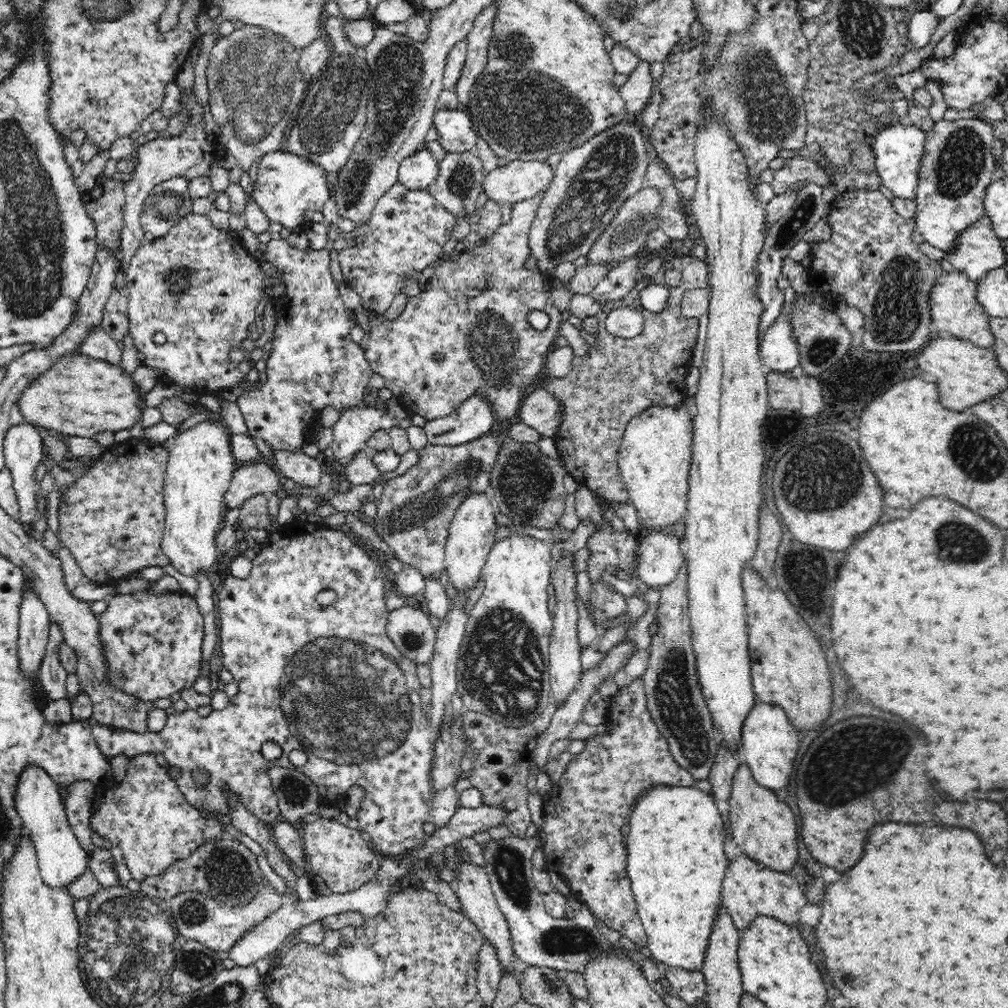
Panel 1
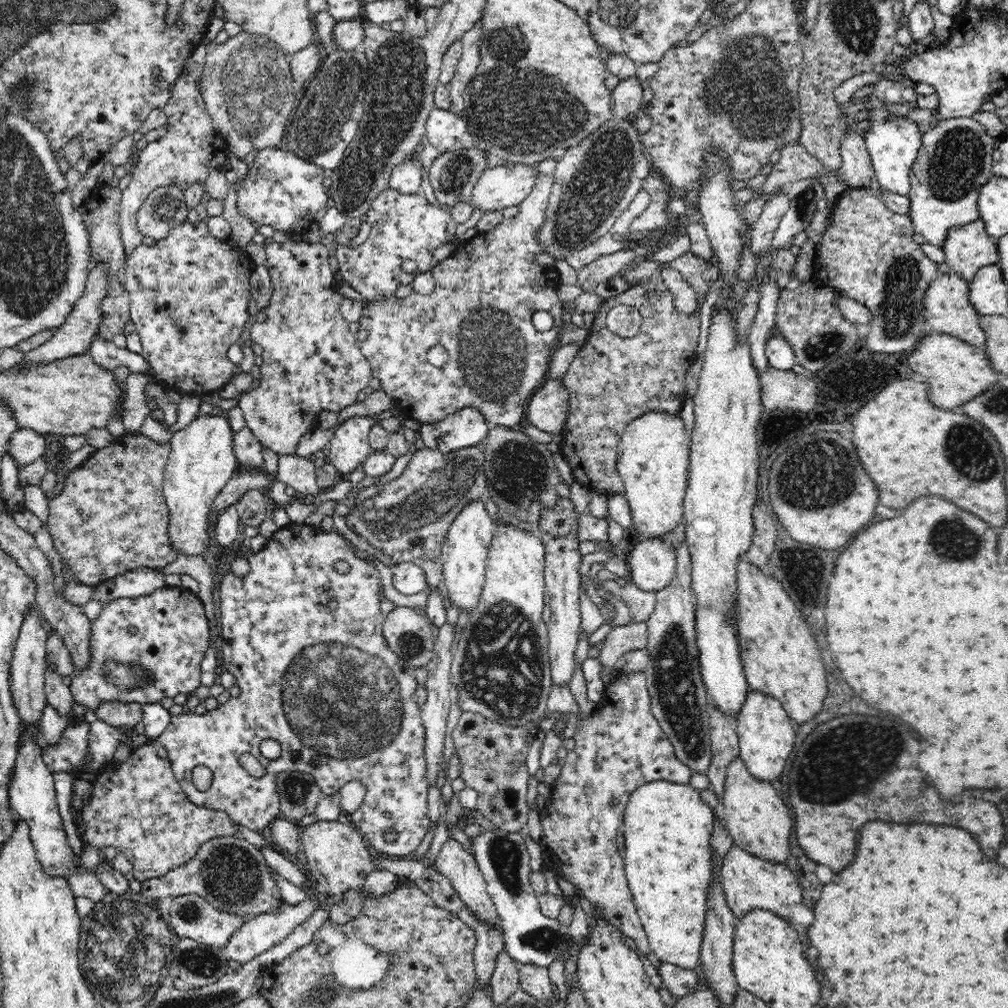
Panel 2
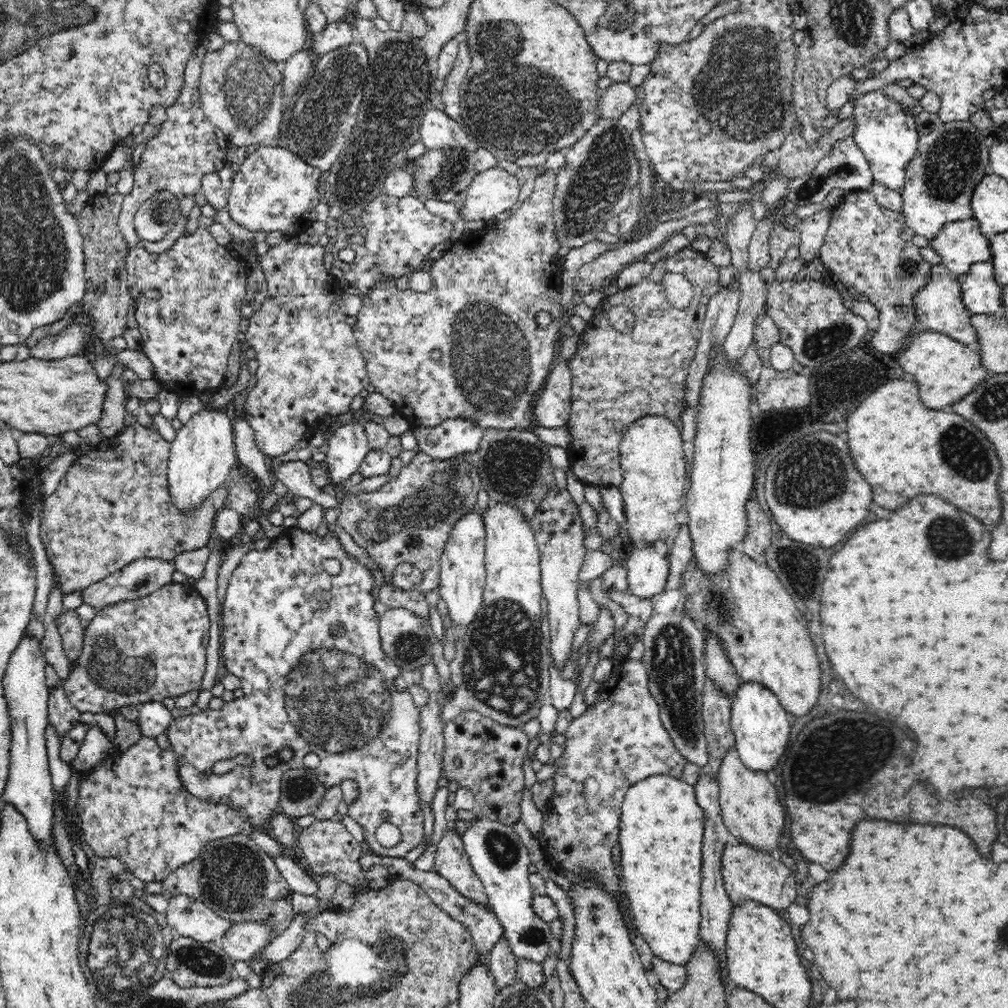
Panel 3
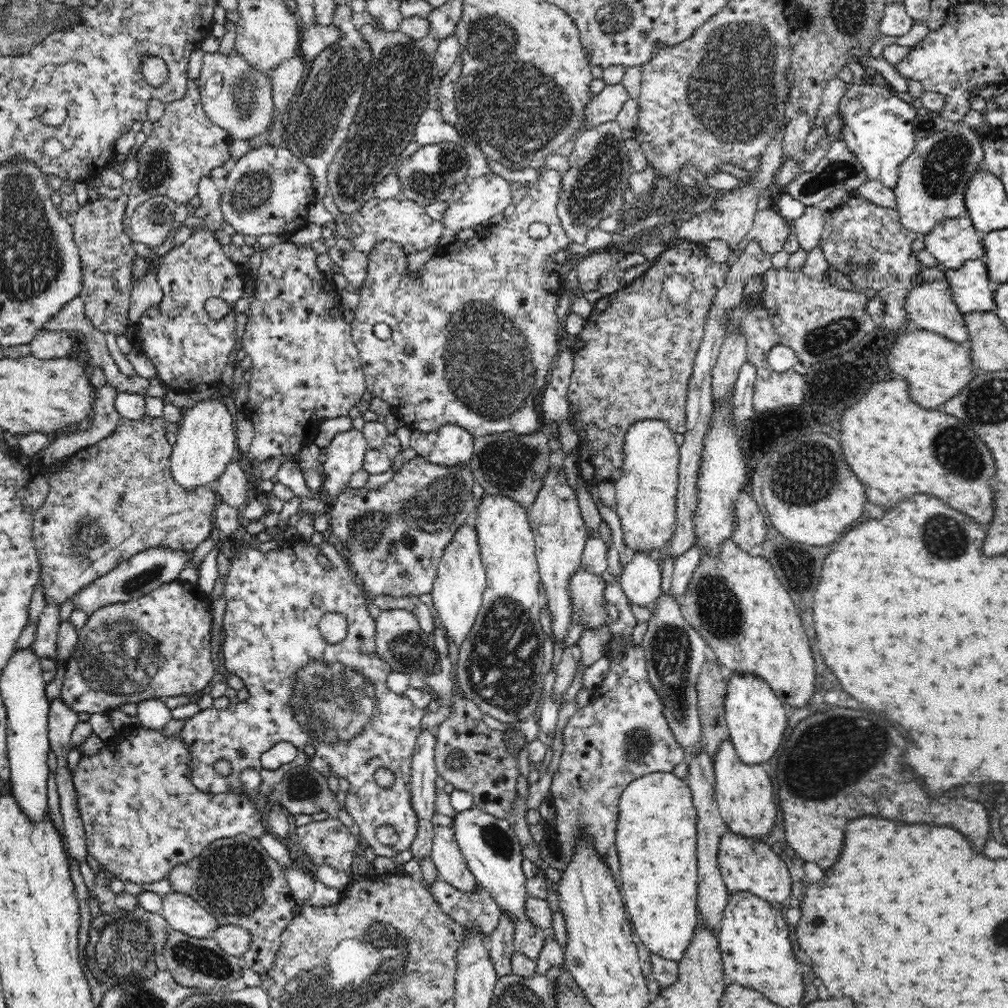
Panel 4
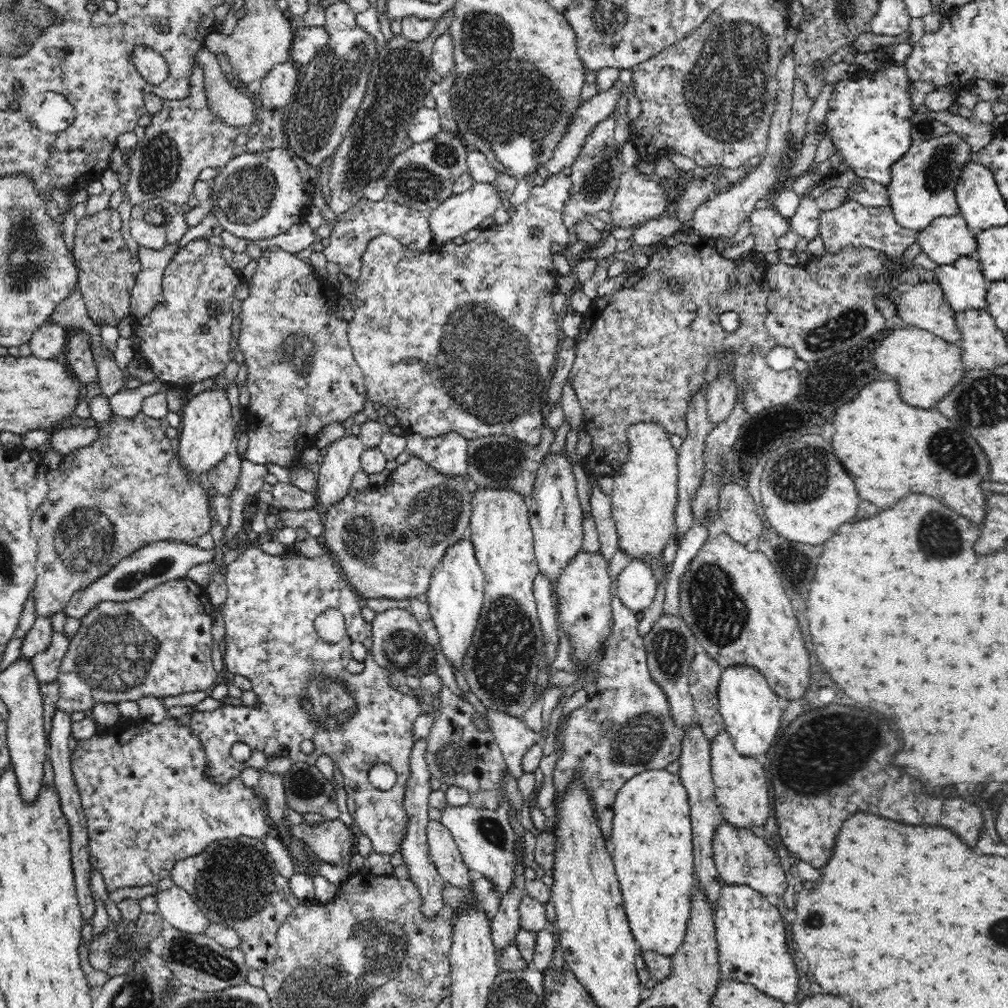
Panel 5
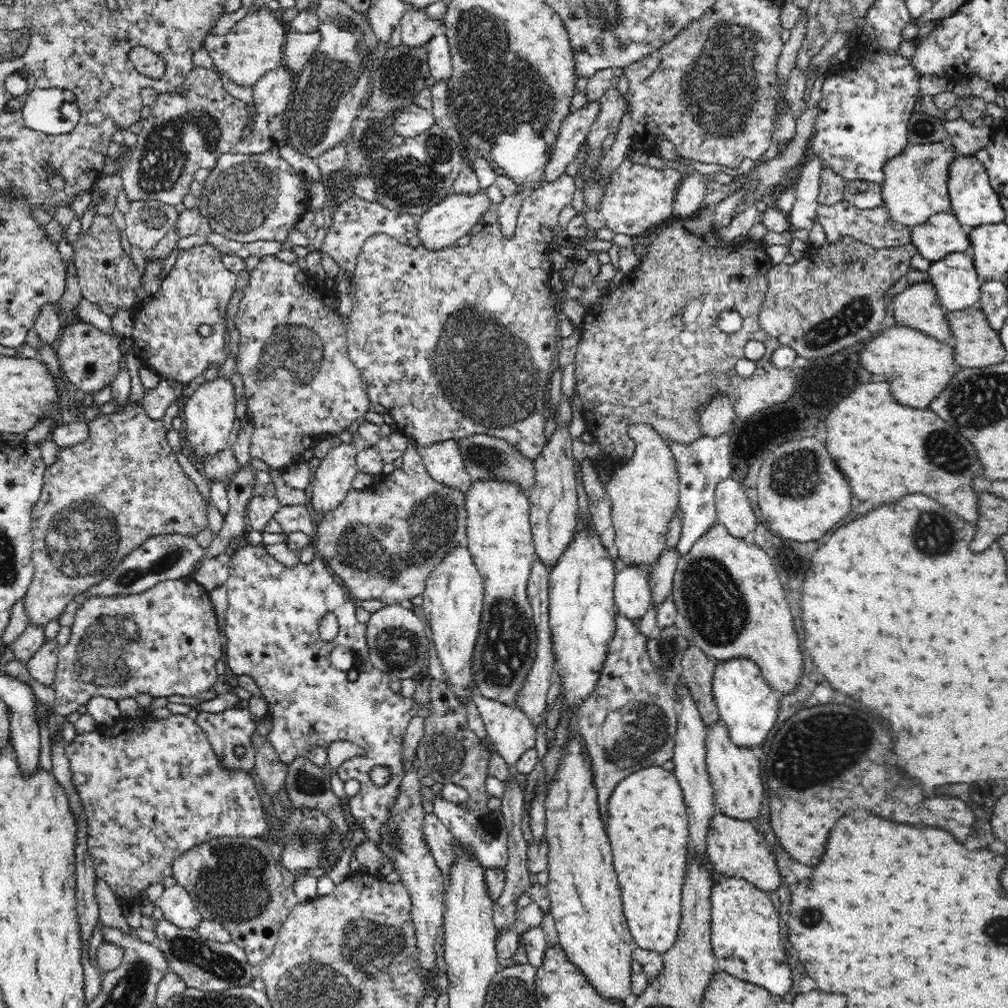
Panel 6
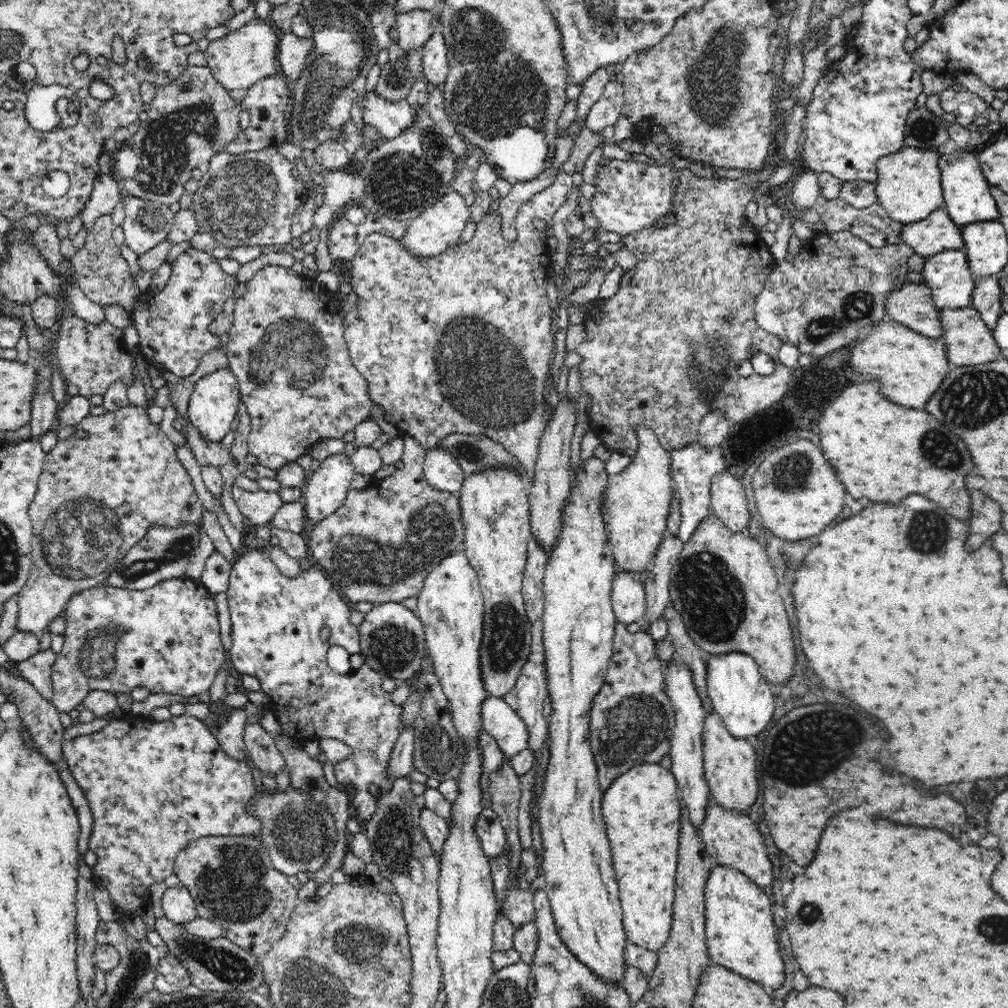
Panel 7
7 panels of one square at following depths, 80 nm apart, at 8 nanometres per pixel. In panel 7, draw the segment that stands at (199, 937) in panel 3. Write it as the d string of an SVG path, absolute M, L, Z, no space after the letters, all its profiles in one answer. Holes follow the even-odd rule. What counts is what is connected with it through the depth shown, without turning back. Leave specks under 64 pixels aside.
M182 884L166 890L162 898L162 906L165 917L176 924L186 924L198 915L197 906L188 888Z

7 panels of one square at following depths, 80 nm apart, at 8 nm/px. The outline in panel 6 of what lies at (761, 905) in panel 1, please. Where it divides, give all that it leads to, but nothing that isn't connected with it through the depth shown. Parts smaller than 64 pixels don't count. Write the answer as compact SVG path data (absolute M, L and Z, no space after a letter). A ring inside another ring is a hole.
M717 811L709 824L708 837L705 839L707 856L713 864L715 873L743 878L756 888L768 894L782 884L774 855L768 850L764 837L758 833L750 821L731 818Z

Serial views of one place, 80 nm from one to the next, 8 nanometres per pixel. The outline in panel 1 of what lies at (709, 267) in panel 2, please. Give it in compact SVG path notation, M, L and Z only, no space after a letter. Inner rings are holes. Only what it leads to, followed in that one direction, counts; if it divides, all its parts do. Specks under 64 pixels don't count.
M680 254L680 276L682 282L679 288L668 288L670 296L662 313L648 312L639 300L640 292L648 283L664 284L660 276L652 278L650 282L640 280L631 293L605 303L597 315L596 348L584 358L574 357L566 377L552 380L551 376L543 374L533 387L533 390L546 389L559 400L562 407L562 422L553 437L567 474L612 505L628 503L627 488L618 467L619 448L626 426L651 406L668 405L674 408L686 397L685 380L692 368L698 320L681 314L681 300L686 286L709 289L707 264L691 254ZM622 306L634 308L644 318L644 330L634 338L613 336L605 327L608 312Z

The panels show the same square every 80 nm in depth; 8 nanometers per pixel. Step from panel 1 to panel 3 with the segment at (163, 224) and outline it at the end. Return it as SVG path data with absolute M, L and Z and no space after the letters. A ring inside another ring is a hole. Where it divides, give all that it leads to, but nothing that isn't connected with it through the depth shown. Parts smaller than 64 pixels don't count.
M165 191L153 194L146 202L143 202L134 218L134 226L140 240L149 240L150 242L162 240L181 217L180 209L177 209L179 202L180 200L172 196L172 193Z

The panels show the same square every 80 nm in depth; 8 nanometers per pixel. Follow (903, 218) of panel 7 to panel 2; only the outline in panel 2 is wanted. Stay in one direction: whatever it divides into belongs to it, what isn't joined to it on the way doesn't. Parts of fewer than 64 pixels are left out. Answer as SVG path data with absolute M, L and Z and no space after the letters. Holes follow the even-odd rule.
M953 118L953 119L941 119L938 121L938 124L928 130L928 132L923 133L922 136L922 146L920 146L920 152L916 162L912 164L912 172L910 172L910 186L908 190L908 200L909 200L909 212L907 216L910 216L912 219L912 228L914 232L922 234L926 238L925 242L934 244L934 246L941 246L941 243L944 242L945 235L948 234L948 230L952 230L952 226L962 226L964 223L974 222L975 220L980 219L980 211L976 206L976 200L980 196L980 188L984 186L984 182L988 182L990 176L995 176L992 172L992 148L995 144L995 139L986 133L984 126L980 122L968 118Z

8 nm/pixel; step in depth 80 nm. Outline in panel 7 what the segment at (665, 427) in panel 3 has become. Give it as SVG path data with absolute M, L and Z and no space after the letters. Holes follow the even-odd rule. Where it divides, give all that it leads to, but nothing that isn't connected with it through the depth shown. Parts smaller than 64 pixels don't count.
M635 428L639 445L631 462L620 473L609 475L604 496L605 522L615 564L637 575L653 564L656 548L666 532L666 520L672 504L674 479L670 475L670 453L658 441L654 431Z

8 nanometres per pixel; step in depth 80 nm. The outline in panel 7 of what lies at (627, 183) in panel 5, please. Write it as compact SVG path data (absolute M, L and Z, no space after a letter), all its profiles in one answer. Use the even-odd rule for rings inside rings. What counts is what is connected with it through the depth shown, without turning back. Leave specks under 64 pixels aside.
M611 159L601 168L598 164L594 185L596 192L591 198L591 212L602 228L625 237L655 221L669 210L673 196L675 171L668 165L648 165L635 160Z

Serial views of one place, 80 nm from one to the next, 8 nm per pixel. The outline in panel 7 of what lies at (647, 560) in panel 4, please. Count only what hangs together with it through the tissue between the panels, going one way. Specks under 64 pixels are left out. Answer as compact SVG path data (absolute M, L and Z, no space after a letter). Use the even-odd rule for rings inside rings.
M618 572L611 590L613 616L617 624L638 622L646 612L644 581L635 573Z

